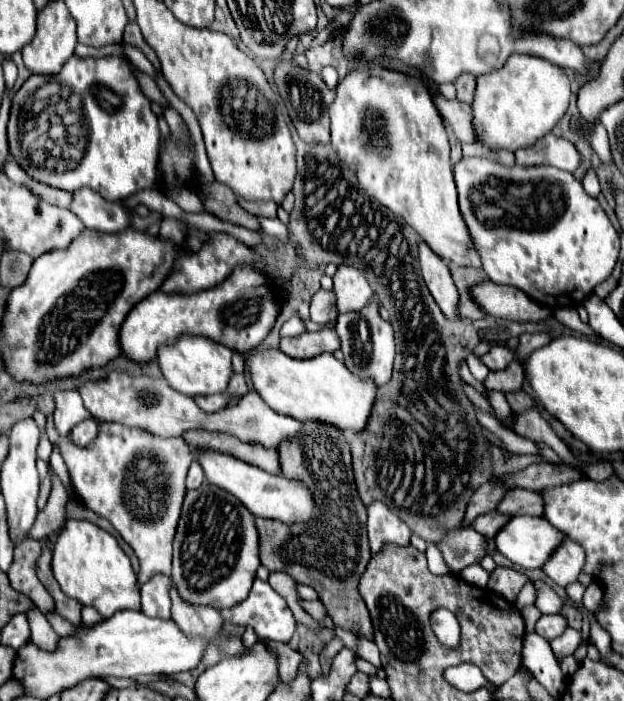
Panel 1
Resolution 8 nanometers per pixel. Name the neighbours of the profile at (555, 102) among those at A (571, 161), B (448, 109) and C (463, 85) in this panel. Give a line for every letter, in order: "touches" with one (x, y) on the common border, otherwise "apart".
A: touches (533, 144)
B: touches (472, 124)
C: touches (474, 90)

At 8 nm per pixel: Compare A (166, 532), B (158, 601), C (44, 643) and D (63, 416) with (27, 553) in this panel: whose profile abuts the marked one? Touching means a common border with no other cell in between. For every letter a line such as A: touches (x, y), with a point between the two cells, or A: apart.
A: apart
B: apart
C: touches (40, 610)
D: apart

